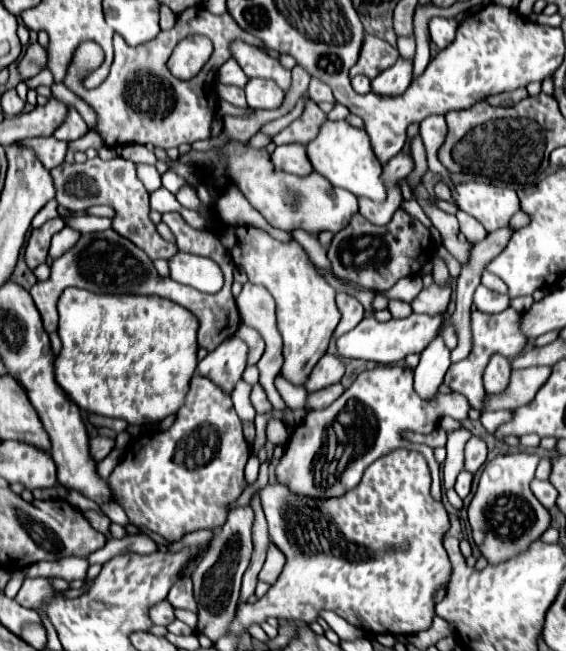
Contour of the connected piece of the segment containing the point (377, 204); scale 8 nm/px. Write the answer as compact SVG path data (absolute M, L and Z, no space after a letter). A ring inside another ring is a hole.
M393 185L387 189L385 201L371 201L367 197L359 197L359 211L365 219L369 219L373 225L387 225L393 217L393 213L401 207L403 195L399 185Z

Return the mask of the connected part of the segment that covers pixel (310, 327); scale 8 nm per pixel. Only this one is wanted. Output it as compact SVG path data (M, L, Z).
M178 202L176 204L177 212L183 215L189 225L195 225L195 229L213 229L233 255L233 261L247 269L249 281L263 285L273 295L277 303L277 327L283 337L285 363L281 367L281 375L293 385L305 385L311 369L327 353L331 335L341 319L341 313L335 305L335 289L321 275L317 275L313 263L297 241L281 243L263 229L251 225L227 227L217 223L215 217L201 217L199 213L185 209Z

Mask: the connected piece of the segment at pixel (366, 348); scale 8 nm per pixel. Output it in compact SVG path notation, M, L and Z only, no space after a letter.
M413 313L405 319L391 319L387 323L381 323L375 317L365 317L355 329L351 329L349 333L337 339L337 349L341 357L365 359L365 361L389 365L389 363L403 361L411 353L421 353L441 333L443 323L445 323L445 313L439 315Z

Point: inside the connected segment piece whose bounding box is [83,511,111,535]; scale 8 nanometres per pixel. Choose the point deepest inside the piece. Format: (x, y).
(100, 522)

